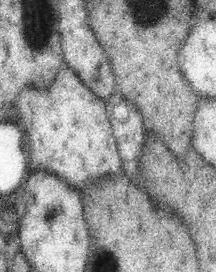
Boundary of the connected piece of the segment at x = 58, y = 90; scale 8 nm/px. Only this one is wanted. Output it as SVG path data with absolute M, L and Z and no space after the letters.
M63 63L59 69L57 79L45 90L27 90L25 97L19 99L21 107L21 118L23 129L30 140L30 156L28 157L29 169L42 171L54 175L57 179L64 181L69 187L76 191L85 191L95 181L101 179L113 179L123 170L123 164L118 152L109 116L106 114L106 102L91 94L91 90L83 86L81 80Z

